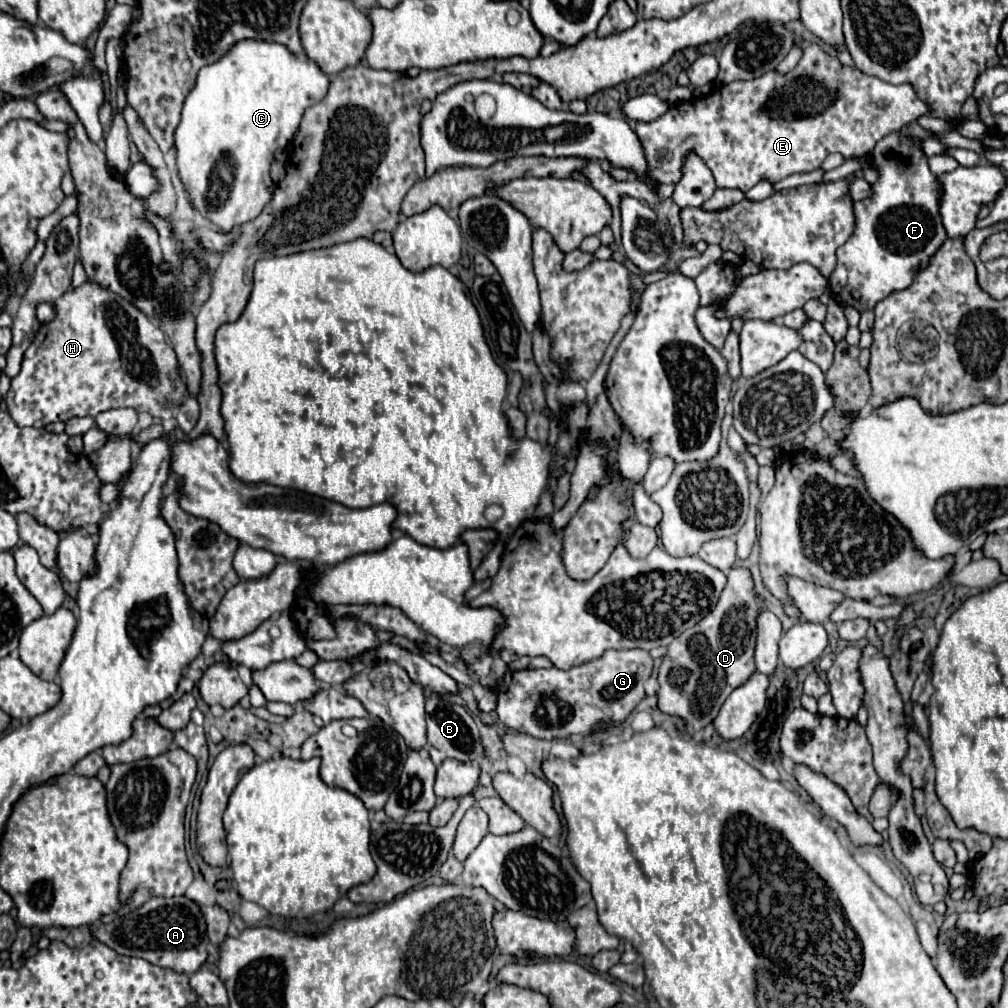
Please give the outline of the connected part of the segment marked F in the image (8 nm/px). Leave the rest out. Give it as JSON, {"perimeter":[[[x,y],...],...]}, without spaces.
{"perimeter":[[[900,131],[888,135],[886,141],[888,149],[874,163],[878,181],[872,185],[870,197],[854,201],[856,227],[852,237],[838,247],[838,265],[828,279],[834,297],[860,313],[874,309],[890,293],[908,289],[918,271],[928,267],[946,241],[946,229],[940,219],[942,183],[928,167],[922,141],[904,137]]]}

